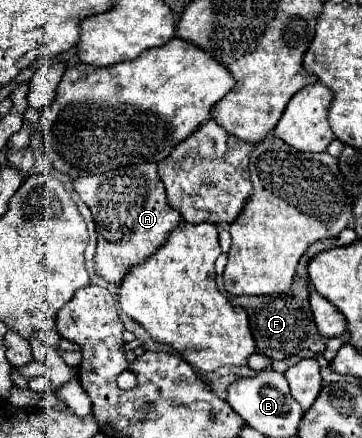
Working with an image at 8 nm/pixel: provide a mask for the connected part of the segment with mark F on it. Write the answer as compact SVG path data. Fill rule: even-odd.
M296 274L292 288L288 292L276 296L238 296L232 298L232 302L248 312L248 322L258 352L266 354L272 360L286 360L290 356L300 354L302 350L312 350L316 354L322 354L326 350L328 338L324 338L316 328L308 296L310 296L308 280Z

